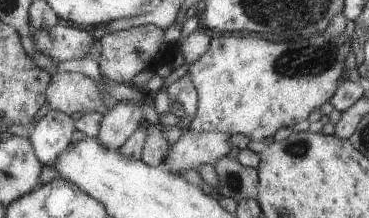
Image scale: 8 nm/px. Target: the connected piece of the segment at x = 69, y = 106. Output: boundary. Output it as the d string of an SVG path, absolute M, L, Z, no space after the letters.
M56 72L51 77L45 97L50 109L70 116L77 111L82 114L97 112L104 116L109 111L96 81L82 73Z

